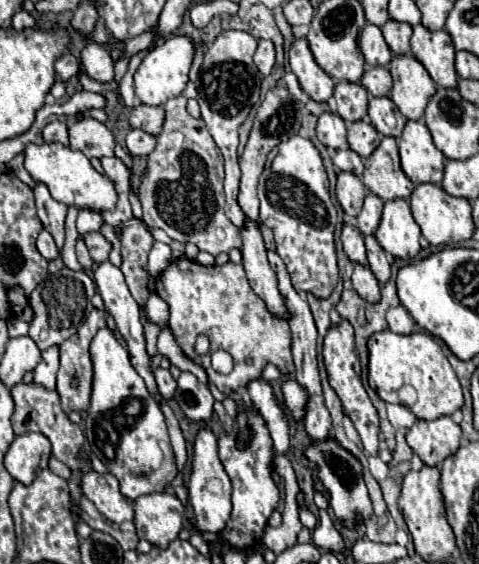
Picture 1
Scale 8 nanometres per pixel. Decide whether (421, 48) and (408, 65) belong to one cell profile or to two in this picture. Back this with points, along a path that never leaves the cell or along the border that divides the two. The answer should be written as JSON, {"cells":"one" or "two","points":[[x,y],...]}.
{"cells":"two","points":[[411,53],[424,65],[424,68],[426,68],[428,74],[432,77],[432,80],[434,80],[434,82],[437,84],[437,87]]}

